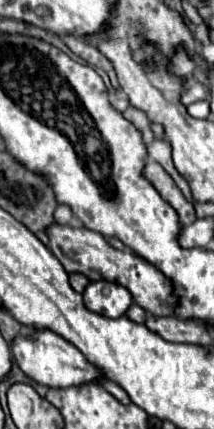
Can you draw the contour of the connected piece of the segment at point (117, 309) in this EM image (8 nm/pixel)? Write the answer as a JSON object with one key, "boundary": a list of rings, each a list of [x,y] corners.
{"boundary":[[[96,281],[96,283],[90,283],[84,291],[84,305],[90,311],[110,319],[122,317],[130,307],[130,303],[132,303],[132,295],[128,293],[128,289],[124,289],[118,283]]]}

